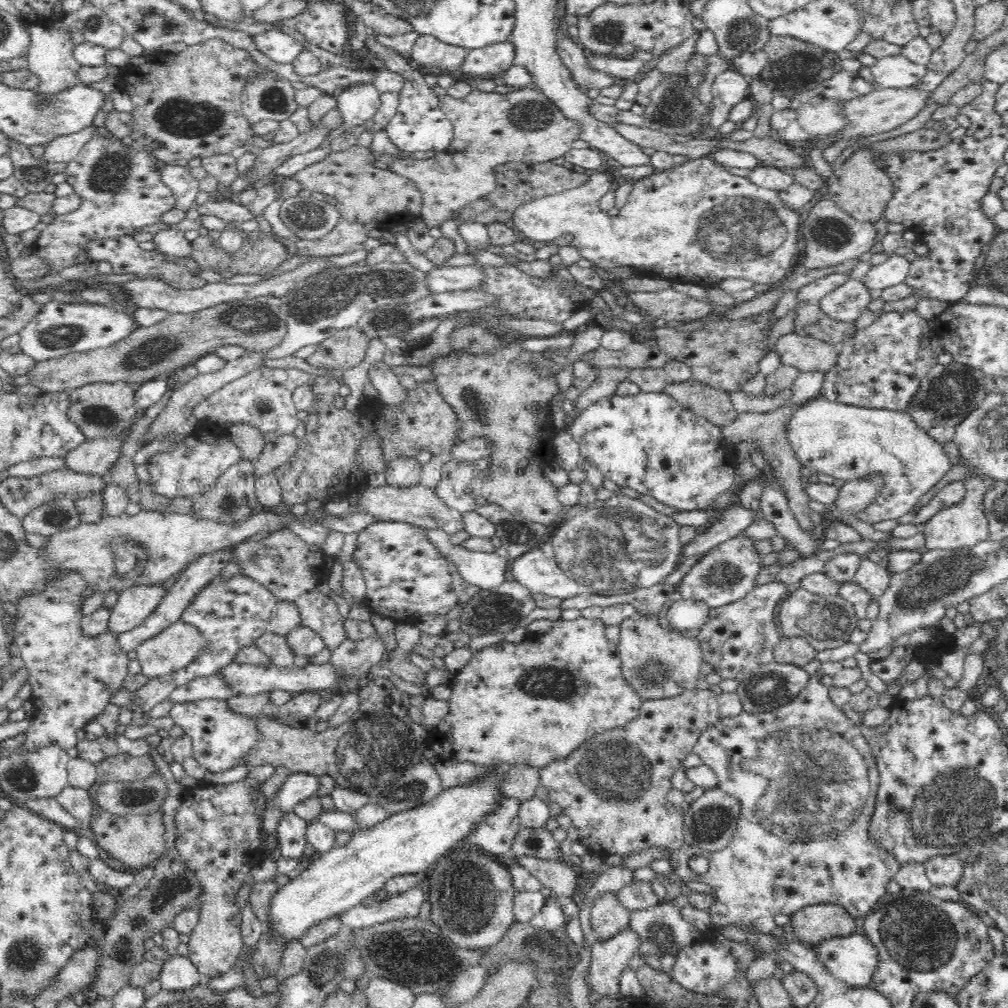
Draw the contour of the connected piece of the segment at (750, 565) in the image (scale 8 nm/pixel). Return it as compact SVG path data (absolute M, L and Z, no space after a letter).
M742 532L737 537L731 538L704 553L683 576L682 584L677 589L681 598L705 601L710 608L740 600L747 592L756 587L754 586L755 578L762 566L762 555L756 551L754 541Z

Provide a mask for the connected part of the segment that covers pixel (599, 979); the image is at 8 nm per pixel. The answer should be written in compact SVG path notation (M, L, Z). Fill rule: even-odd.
M626 928L613 938L593 944L586 984L592 994L604 997L620 992L619 982L628 960L637 952L638 939L633 930Z

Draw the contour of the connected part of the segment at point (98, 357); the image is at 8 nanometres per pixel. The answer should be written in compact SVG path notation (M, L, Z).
M246 299L243 301L225 302L218 306L211 306L205 310L193 314L172 314L168 318L158 322L154 326L136 327L132 334L126 338L115 342L107 347L97 348L91 351L68 354L62 358L54 358L51 361L36 361L34 368L30 370L32 380L30 384L40 390L41 394L70 391L79 386L93 382L116 382L126 381L139 385L154 377L181 370L192 365L195 360L225 344L241 346L250 352L263 352L269 348L278 346L287 336L287 323L280 318L278 308L270 306L268 303L259 303L256 299Z

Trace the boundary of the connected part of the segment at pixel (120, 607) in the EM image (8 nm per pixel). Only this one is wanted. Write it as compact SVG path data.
M134 583L122 589L111 609L108 629L120 634L142 624L164 600L168 590L164 583Z

